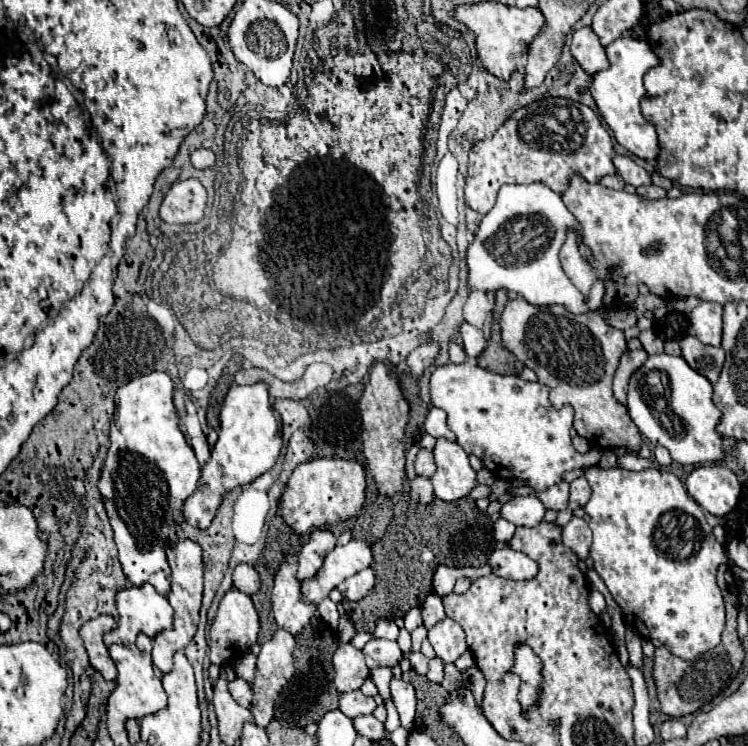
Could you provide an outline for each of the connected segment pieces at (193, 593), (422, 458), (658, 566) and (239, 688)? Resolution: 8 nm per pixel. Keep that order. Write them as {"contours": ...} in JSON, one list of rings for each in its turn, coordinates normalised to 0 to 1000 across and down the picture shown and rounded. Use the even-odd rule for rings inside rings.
{"contours":[[[[245,724],[231,733],[222,732],[221,741],[226,748],[229,769],[231,769],[231,783],[229,783],[229,794],[223,804],[234,818],[234,842],[229,847],[215,847],[205,858],[205,893],[215,898],[218,903],[229,901],[231,877],[245,871],[258,858],[263,839],[266,839],[266,815],[269,815],[269,802],[271,802],[271,748],[269,748],[266,729],[255,724]]],[[[563,601],[557,614],[555,614],[555,630],[560,638],[566,641],[576,641],[582,635],[582,617],[579,617],[579,606]]],[[[790,625],[790,627],[779,630],[779,638],[787,643],[790,657],[793,657],[787,673],[782,676],[782,686],[787,689],[787,708],[793,713],[793,732],[790,732],[787,745],[793,751],[793,759],[798,764],[798,769],[806,775],[817,799],[828,810],[828,815],[836,826],[836,834],[841,839],[846,839],[860,855],[881,858],[900,879],[905,879],[910,885],[918,885],[918,887],[929,885],[934,877],[943,877],[948,871],[953,871],[964,861],[964,847],[967,847],[967,839],[969,839],[969,812],[967,812],[964,791],[956,780],[956,769],[959,769],[959,761],[964,756],[972,756],[975,748],[969,743],[969,735],[956,724],[956,718],[951,713],[951,705],[943,697],[940,681],[918,662],[916,649],[897,633],[884,633],[884,630],[876,630],[876,627],[865,627],[865,630],[857,630],[857,633],[844,633],[844,630],[833,630],[833,627],[809,630],[809,627],[801,627],[801,625]]],[[[314,909],[311,914],[306,914],[306,928],[309,928],[309,933],[311,933],[320,944],[325,944],[328,949],[336,946],[338,928],[336,928],[333,914],[328,914],[328,912],[322,912],[322,909]]]]}

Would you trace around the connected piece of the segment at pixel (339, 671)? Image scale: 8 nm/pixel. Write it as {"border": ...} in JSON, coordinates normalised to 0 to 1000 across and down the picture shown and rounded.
{"border":[[[456,863],[451,869],[451,874],[445,877],[445,895],[445,917],[453,930],[480,925],[483,917],[493,909],[493,895],[488,890],[485,874],[477,871],[472,863]]]}

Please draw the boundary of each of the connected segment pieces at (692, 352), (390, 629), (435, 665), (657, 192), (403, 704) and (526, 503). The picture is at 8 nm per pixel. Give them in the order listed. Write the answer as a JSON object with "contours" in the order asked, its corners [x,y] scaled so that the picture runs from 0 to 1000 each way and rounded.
{"contours":[[[[921,448],[910,458],[910,469],[913,469],[913,480],[918,483],[918,488],[924,488],[924,493],[929,493],[940,504],[945,504],[945,509],[951,509],[951,515],[959,512],[961,499],[969,485],[967,466],[943,464],[926,448]]],[[[507,828],[499,845],[499,855],[512,855],[512,858],[531,858],[533,853],[533,842],[528,834],[517,831],[517,828]]],[[[579,882],[576,885],[574,901],[571,901],[571,912],[576,917],[590,917],[590,912],[592,912],[592,887],[587,882]]],[[[854,249],[852,252],[852,260],[854,263],[860,263],[860,265],[870,265],[870,268],[878,268],[878,265],[889,265],[892,263],[892,257],[886,255],[886,252],[881,252],[881,249]]],[[[525,909],[523,912],[523,933],[525,933],[531,954],[536,960],[536,973],[549,976],[552,973],[552,962],[555,962],[555,944],[557,944],[555,922],[549,917],[539,914],[539,912]]],[[[694,665],[672,676],[670,692],[689,705],[718,705],[729,692],[729,678],[721,668]]]]}

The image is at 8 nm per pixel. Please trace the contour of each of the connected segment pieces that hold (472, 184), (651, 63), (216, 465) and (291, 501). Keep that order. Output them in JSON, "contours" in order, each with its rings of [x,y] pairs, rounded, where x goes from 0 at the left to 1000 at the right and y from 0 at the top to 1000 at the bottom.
{"contours":[[[[729,131],[691,147],[659,185],[632,193],[622,239],[622,271],[630,282],[651,287],[672,247],[726,244],[750,260],[769,231],[785,244],[801,244],[806,236],[822,233],[820,209],[820,188],[787,142],[758,131]]],[[[830,48],[822,54],[822,59],[811,62],[811,78],[817,88],[806,97],[798,97],[793,102],[790,113],[790,126],[798,137],[801,150],[806,153],[811,169],[820,174],[822,188],[836,196],[841,204],[860,214],[876,214],[881,209],[881,188],[878,188],[878,174],[873,164],[860,158],[857,153],[857,134],[865,131],[865,121],[860,115],[860,102],[881,88],[881,78],[873,72],[870,62],[860,54],[849,54],[841,48]]],[[[352,512],[338,517],[317,517],[311,515],[301,531],[298,547],[295,547],[295,574],[293,574],[293,590],[285,601],[285,609],[279,619],[271,627],[269,635],[269,654],[258,665],[247,670],[245,678],[245,694],[261,705],[261,708],[279,708],[301,662],[309,660],[314,651],[336,649],[349,635],[360,633],[378,598],[376,587],[376,563],[373,552],[360,539],[360,525]]],[[[421,614],[394,627],[376,665],[376,692],[394,716],[410,718],[418,708],[440,708],[445,702],[477,694],[488,678],[488,630],[480,619],[456,614]]]]}

